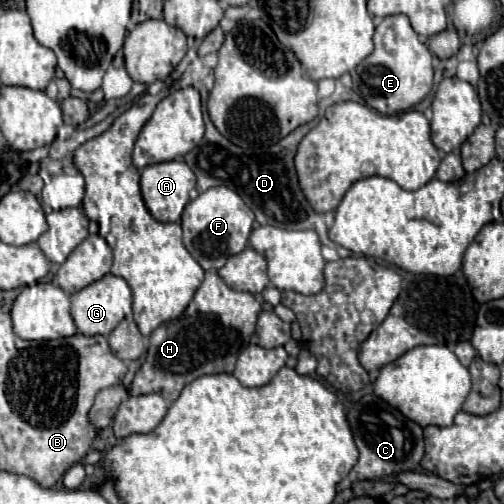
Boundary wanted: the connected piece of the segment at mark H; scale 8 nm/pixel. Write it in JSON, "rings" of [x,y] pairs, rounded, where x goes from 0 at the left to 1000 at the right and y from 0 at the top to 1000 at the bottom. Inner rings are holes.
{"rings":[[[427,536],[407,540],[403,563],[391,571],[379,603],[359,631],[319,643],[296,671],[296,694],[284,726],[268,742],[260,782],[312,778],[343,798],[367,762],[403,742],[462,738],[470,706],[498,679],[518,603],[494,579],[470,579],[442,563]]]}

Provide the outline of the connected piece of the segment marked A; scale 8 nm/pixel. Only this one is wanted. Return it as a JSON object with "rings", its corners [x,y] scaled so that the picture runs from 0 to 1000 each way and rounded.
{"rings":[[[363,317],[300,325],[280,341],[284,401],[315,440],[355,440],[383,373],[387,345]]]}

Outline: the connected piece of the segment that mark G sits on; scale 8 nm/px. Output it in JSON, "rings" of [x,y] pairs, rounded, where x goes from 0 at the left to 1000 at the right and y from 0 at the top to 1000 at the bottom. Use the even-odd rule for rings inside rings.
{"rings":[[[224,544],[204,548],[200,556],[177,563],[173,571],[141,587],[141,627],[149,635],[153,655],[169,667],[216,663],[256,619],[260,619],[260,571],[244,552]]]}

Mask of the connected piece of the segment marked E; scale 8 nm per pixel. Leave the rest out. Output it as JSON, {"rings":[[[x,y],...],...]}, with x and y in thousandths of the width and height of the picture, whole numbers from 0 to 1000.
{"rings":[[[768,32],[740,67],[744,99],[708,131],[712,190],[756,226],[784,226],[831,206],[859,175],[859,111],[815,56],[808,32]]]}

